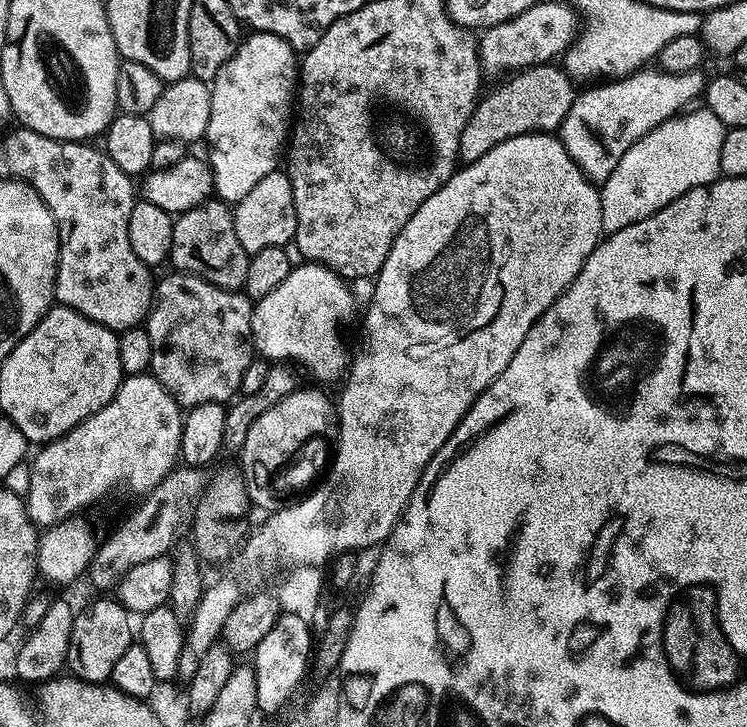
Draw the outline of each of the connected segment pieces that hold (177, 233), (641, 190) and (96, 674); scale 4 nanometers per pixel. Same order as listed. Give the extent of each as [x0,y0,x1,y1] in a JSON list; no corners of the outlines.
[[171,198,250,292],[600,106,728,234],[67,598,134,684]]

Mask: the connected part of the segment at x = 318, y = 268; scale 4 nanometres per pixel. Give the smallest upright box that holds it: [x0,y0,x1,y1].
[252,263,356,384]

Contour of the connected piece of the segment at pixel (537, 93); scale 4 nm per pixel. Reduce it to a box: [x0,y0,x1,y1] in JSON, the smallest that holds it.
[460,63,576,162]

